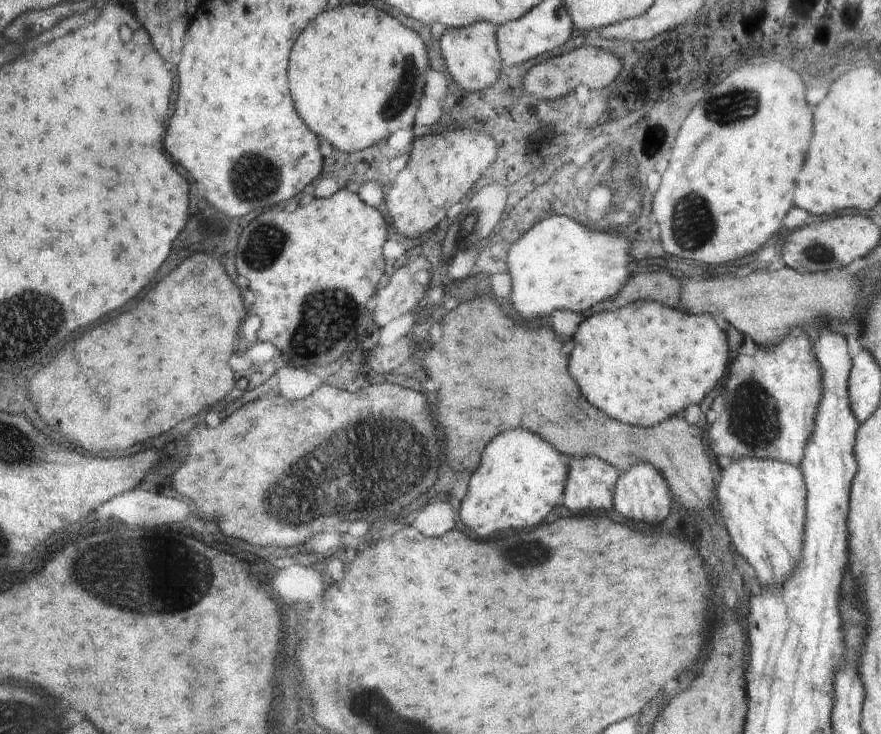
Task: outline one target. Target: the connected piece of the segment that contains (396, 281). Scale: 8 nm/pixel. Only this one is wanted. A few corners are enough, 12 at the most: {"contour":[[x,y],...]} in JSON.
{"contour":[[422,257],[378,290],[373,320],[380,328],[419,309],[434,267]]}

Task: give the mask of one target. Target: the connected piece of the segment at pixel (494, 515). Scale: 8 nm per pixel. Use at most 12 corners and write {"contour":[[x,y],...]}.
{"contour":[[502,432],[459,518],[480,538],[532,528],[562,503],[571,460]]}

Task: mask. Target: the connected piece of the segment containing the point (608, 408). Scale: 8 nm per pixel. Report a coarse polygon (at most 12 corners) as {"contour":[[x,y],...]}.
{"contour":[[634,302],[586,318],[570,374],[653,427],[716,388],[708,313]]}

